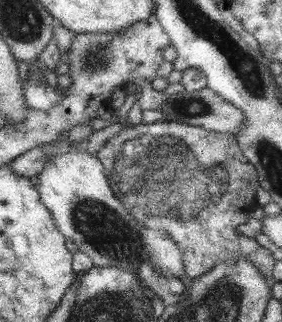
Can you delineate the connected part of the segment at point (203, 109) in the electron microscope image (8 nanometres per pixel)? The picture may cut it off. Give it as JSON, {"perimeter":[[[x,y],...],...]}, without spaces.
{"perimeter":[[[206,87],[199,91],[170,95],[156,110],[168,115],[171,123],[194,125],[232,135],[239,132],[245,119],[245,115],[235,105]]]}

